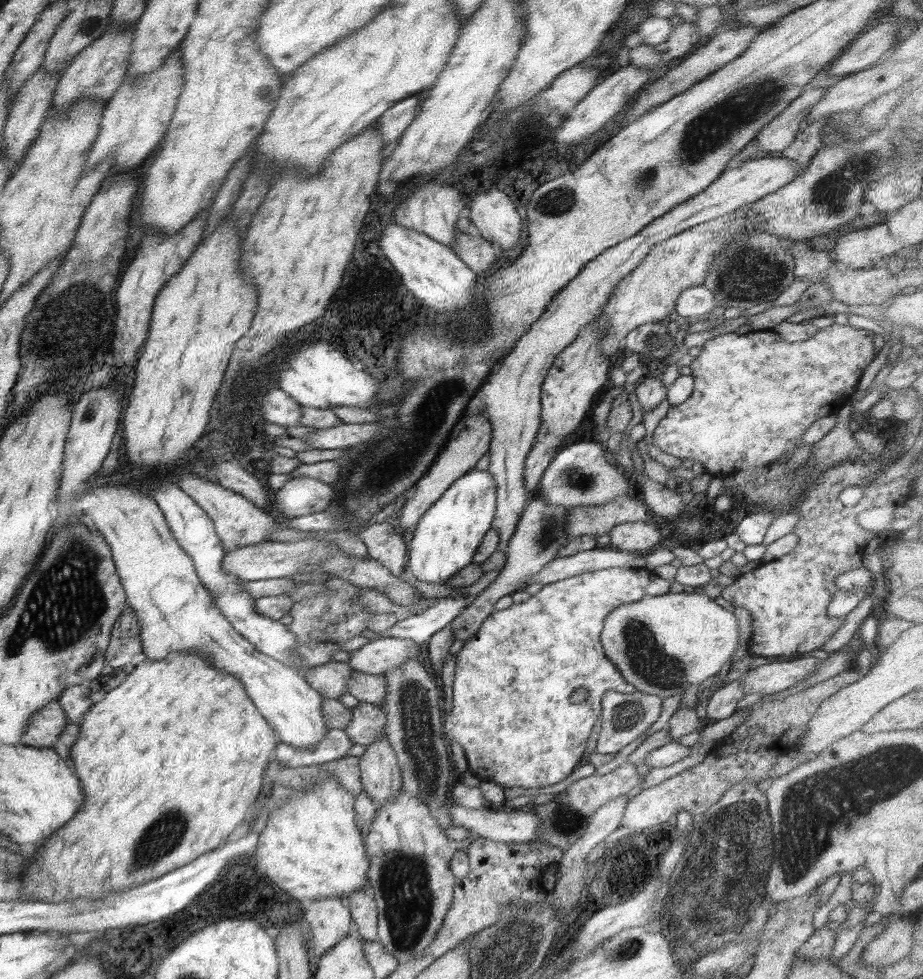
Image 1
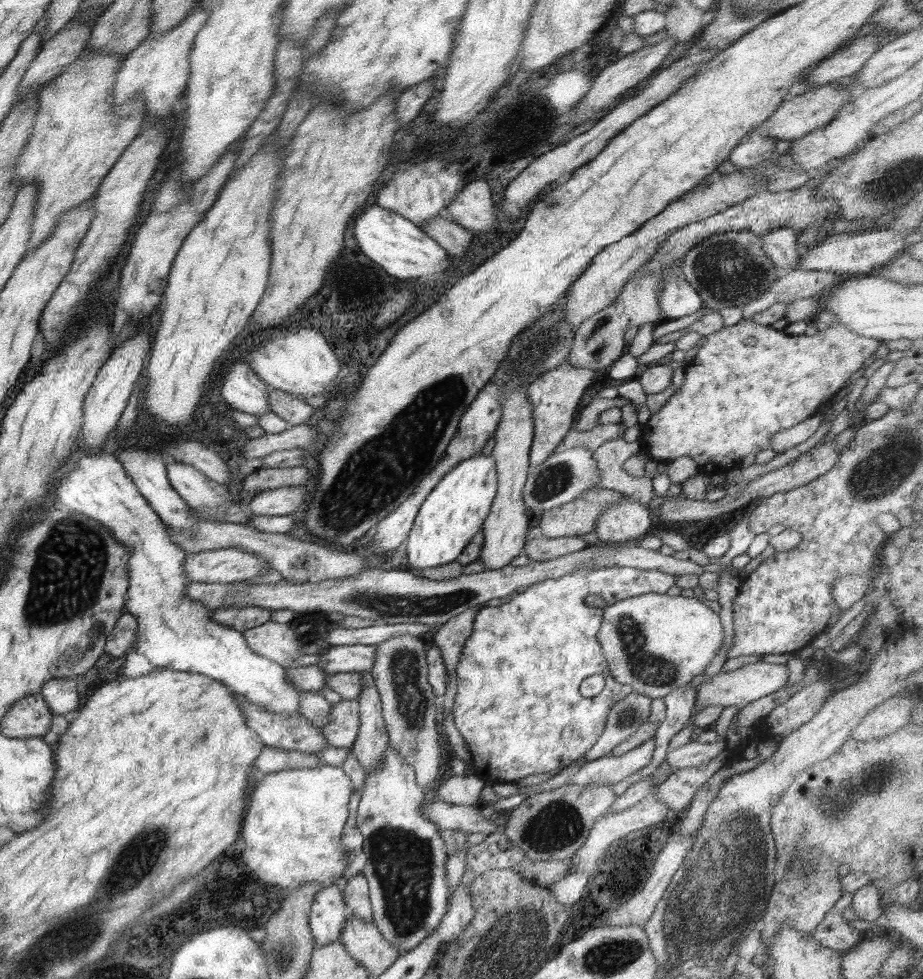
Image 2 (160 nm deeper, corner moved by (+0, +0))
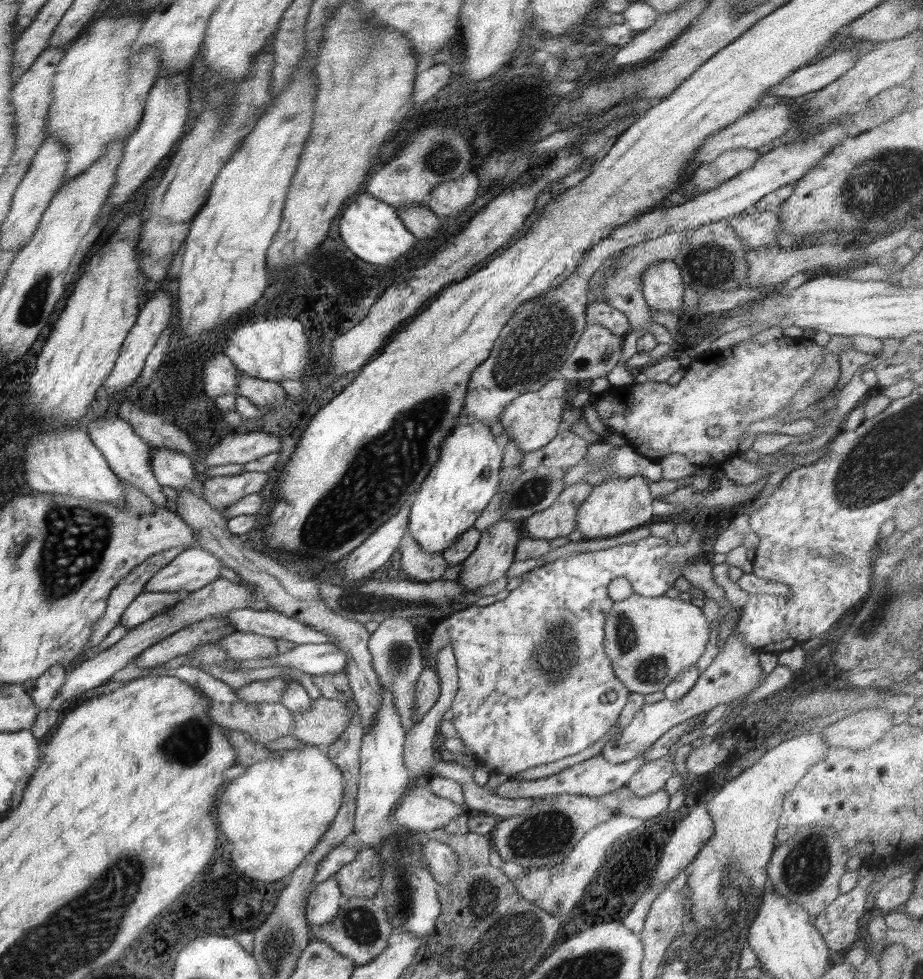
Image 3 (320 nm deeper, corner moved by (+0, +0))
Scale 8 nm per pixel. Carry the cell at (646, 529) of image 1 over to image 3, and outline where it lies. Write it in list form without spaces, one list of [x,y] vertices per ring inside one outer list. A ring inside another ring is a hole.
[[[644,476],[622,477],[620,480],[603,482],[594,485],[591,491],[592,494],[578,508],[578,514],[575,516],[575,528],[582,532],[586,540],[620,536],[634,528],[648,526],[655,513],[656,488],[650,487]]]

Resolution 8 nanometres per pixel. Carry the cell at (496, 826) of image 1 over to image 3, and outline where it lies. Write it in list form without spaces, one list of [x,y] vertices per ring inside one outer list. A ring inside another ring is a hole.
[[[416,780],[394,809],[396,824],[408,830],[426,832],[444,828],[455,816],[467,811],[452,801],[436,796],[427,783]]]

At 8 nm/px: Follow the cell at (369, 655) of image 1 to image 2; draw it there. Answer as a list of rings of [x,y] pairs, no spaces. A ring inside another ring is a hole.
[[[331,645],[319,654],[316,666],[327,674],[370,671],[375,659],[376,645]]]

